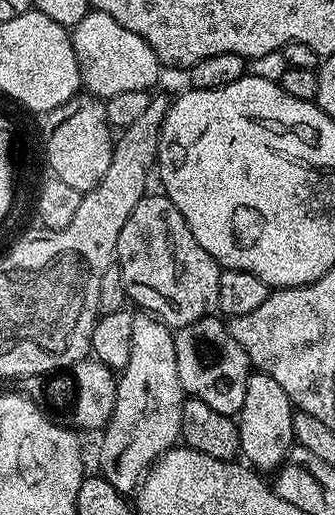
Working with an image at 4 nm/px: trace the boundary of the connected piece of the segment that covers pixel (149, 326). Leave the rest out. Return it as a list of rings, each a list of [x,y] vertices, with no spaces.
[[[133,314],[133,346],[129,349],[129,365],[118,372],[113,392],[115,404],[112,407],[110,404],[109,418],[102,428],[103,440],[99,443],[98,470],[103,479],[113,485],[113,489],[134,492],[143,482],[147,470],[170,447],[180,442],[184,398],[181,377],[177,377],[177,349],[172,328],[166,327],[154,314]]]

